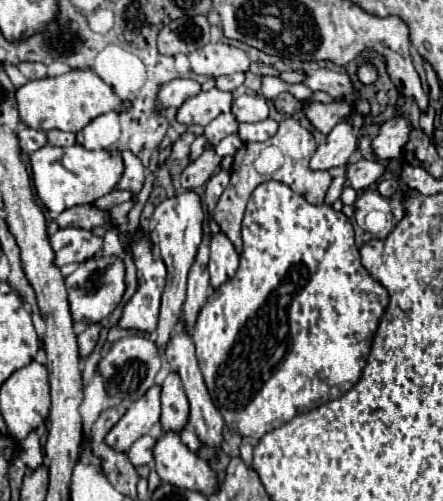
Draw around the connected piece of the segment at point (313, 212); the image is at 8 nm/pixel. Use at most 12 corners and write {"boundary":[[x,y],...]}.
{"boundary":[[267,181],[191,337],[259,441],[361,379],[389,293]]}

